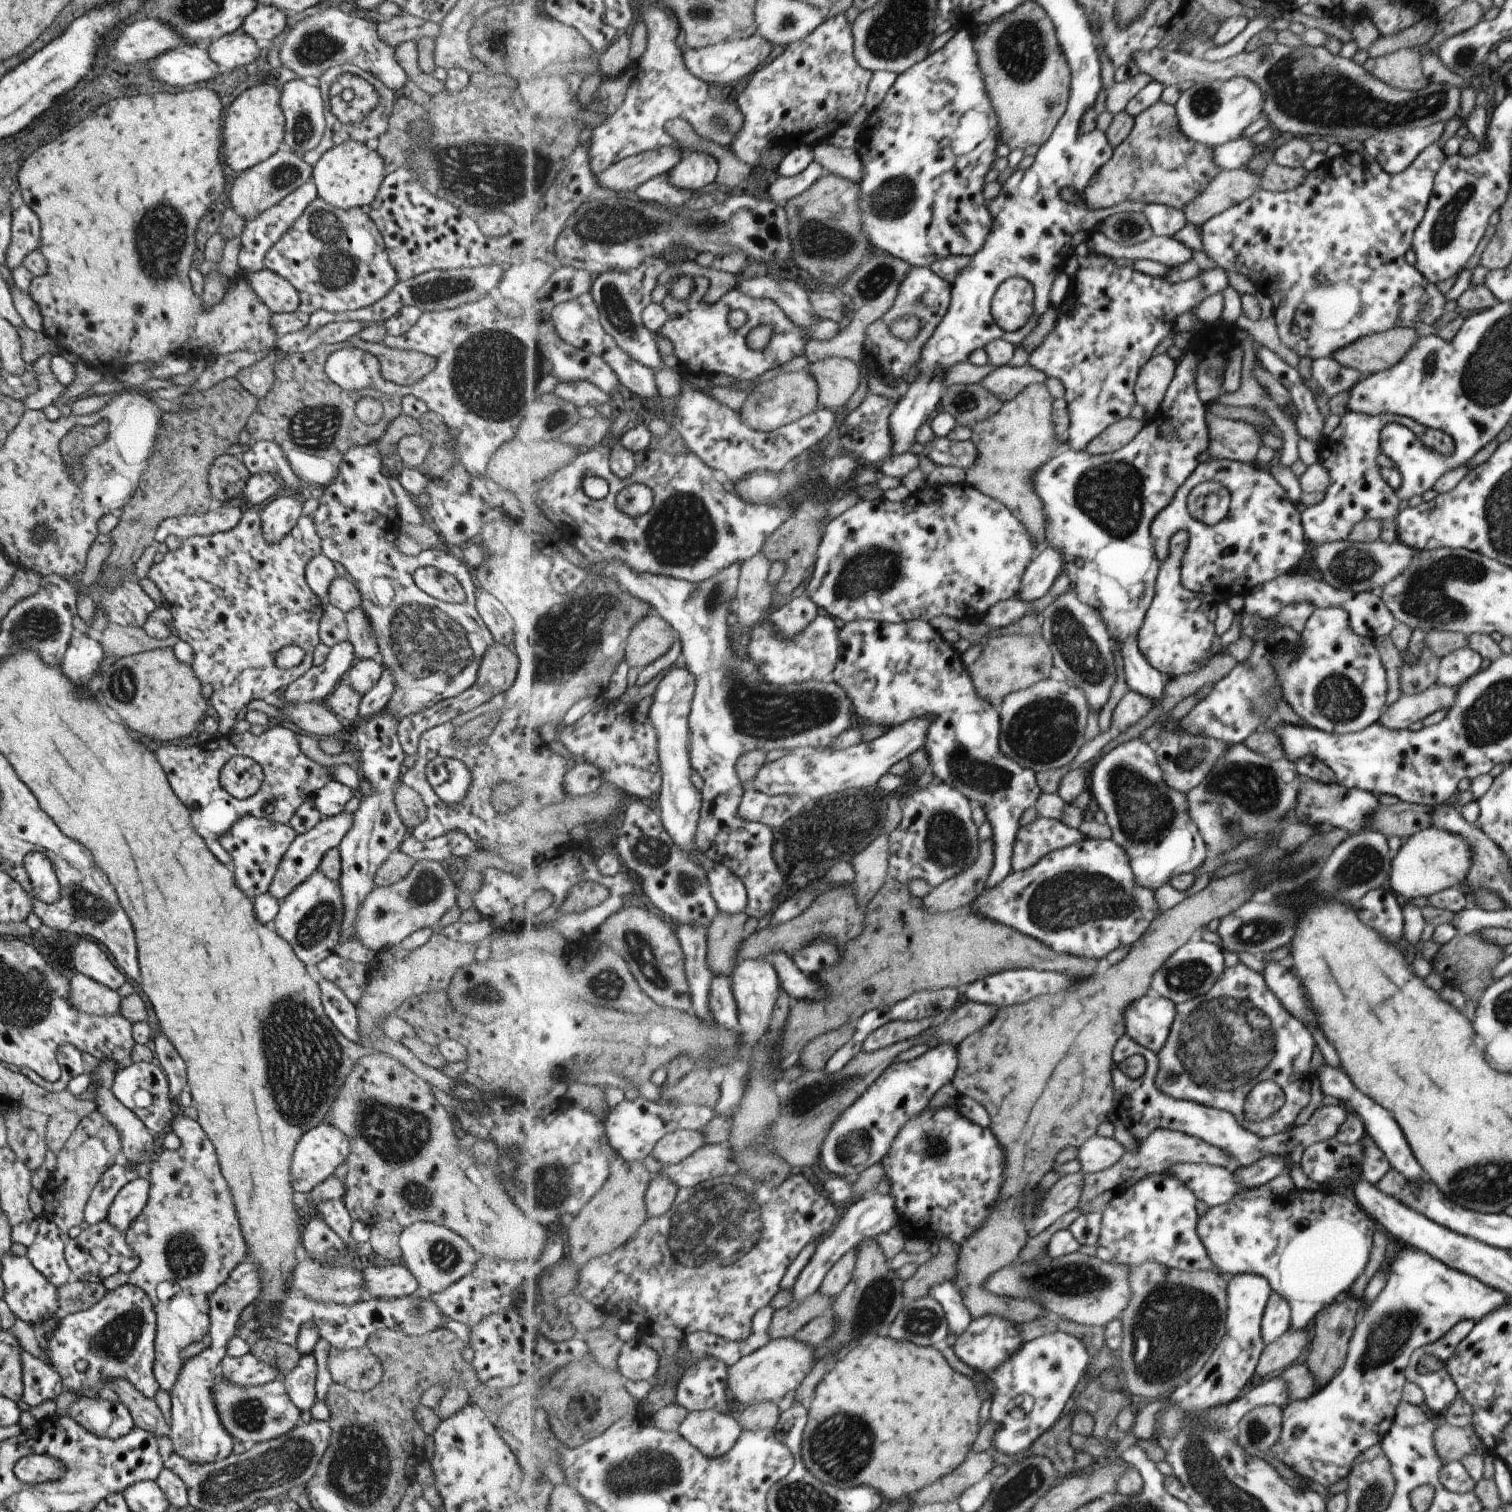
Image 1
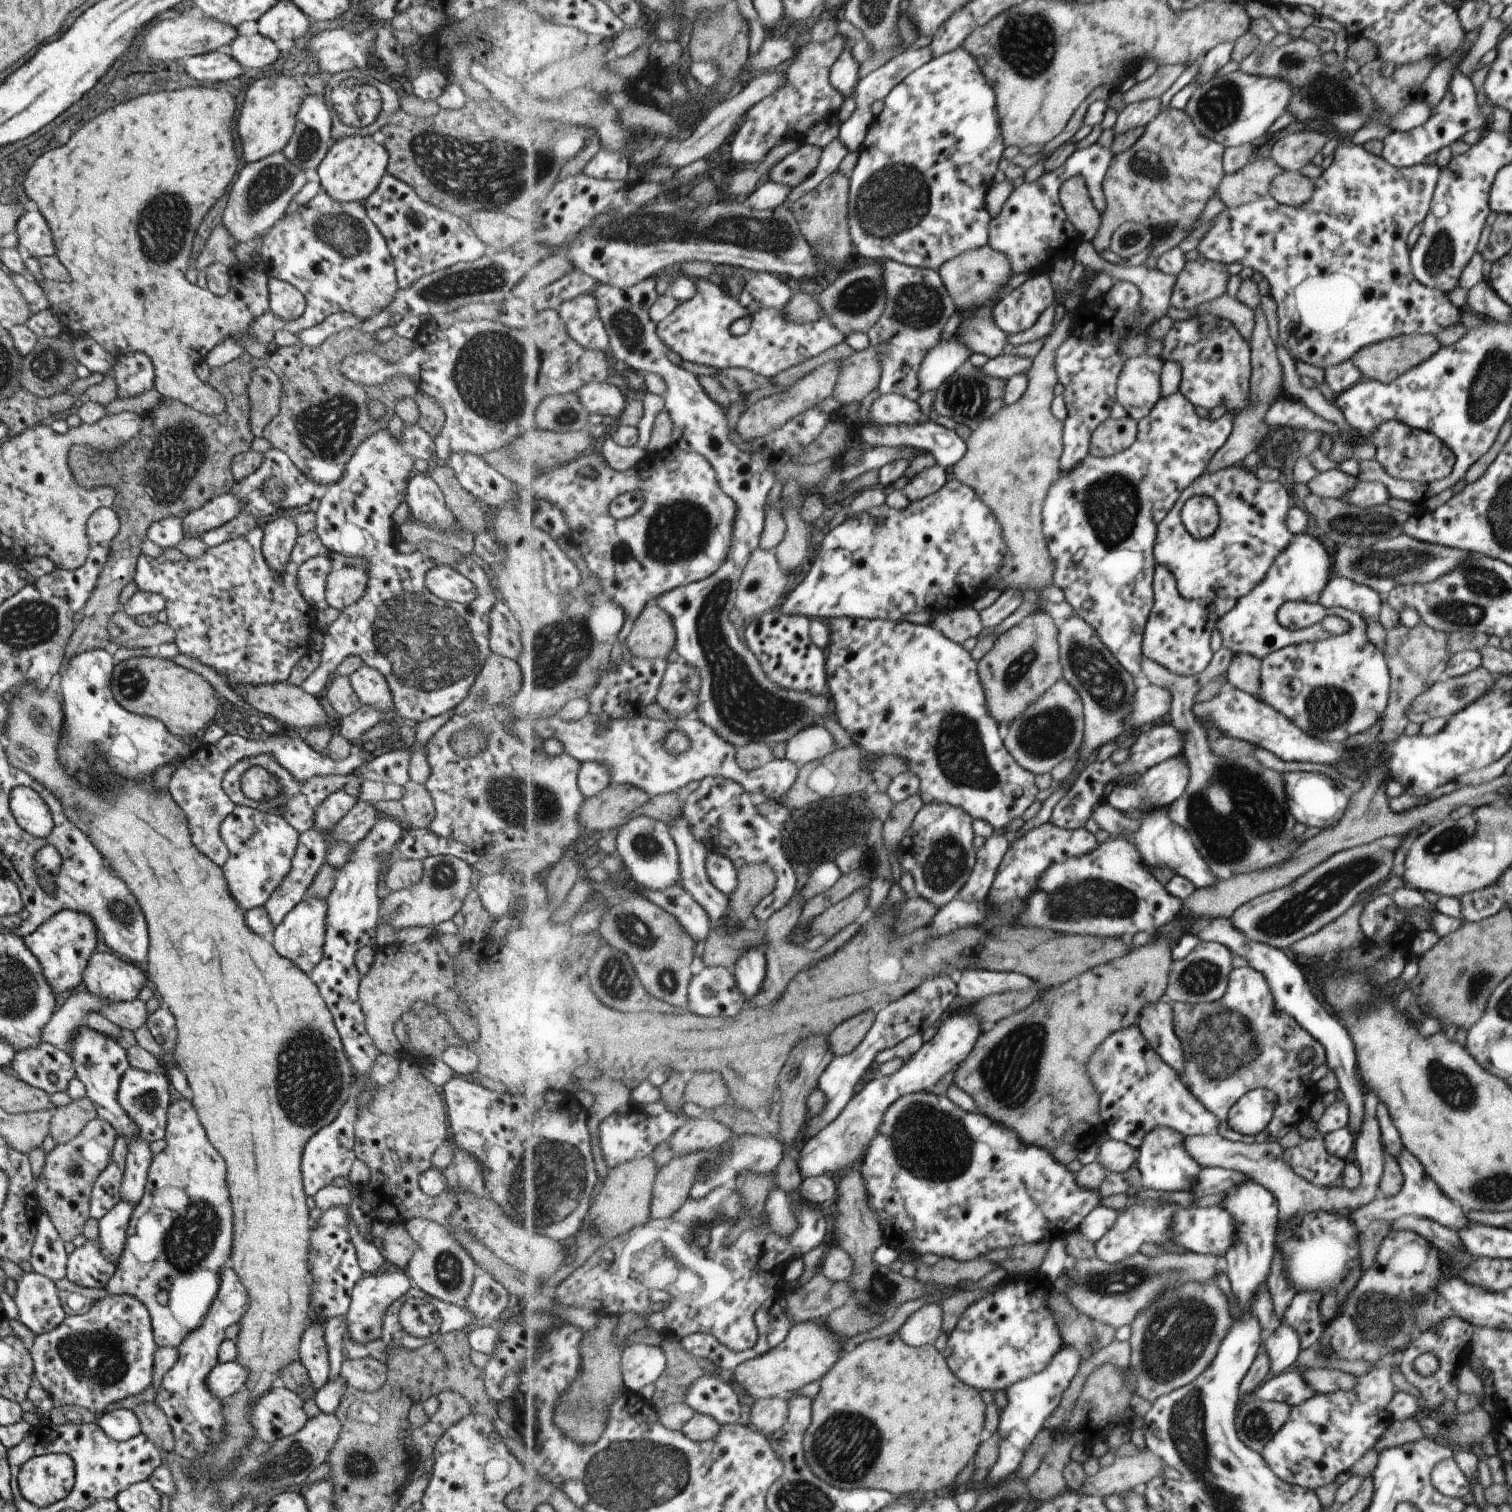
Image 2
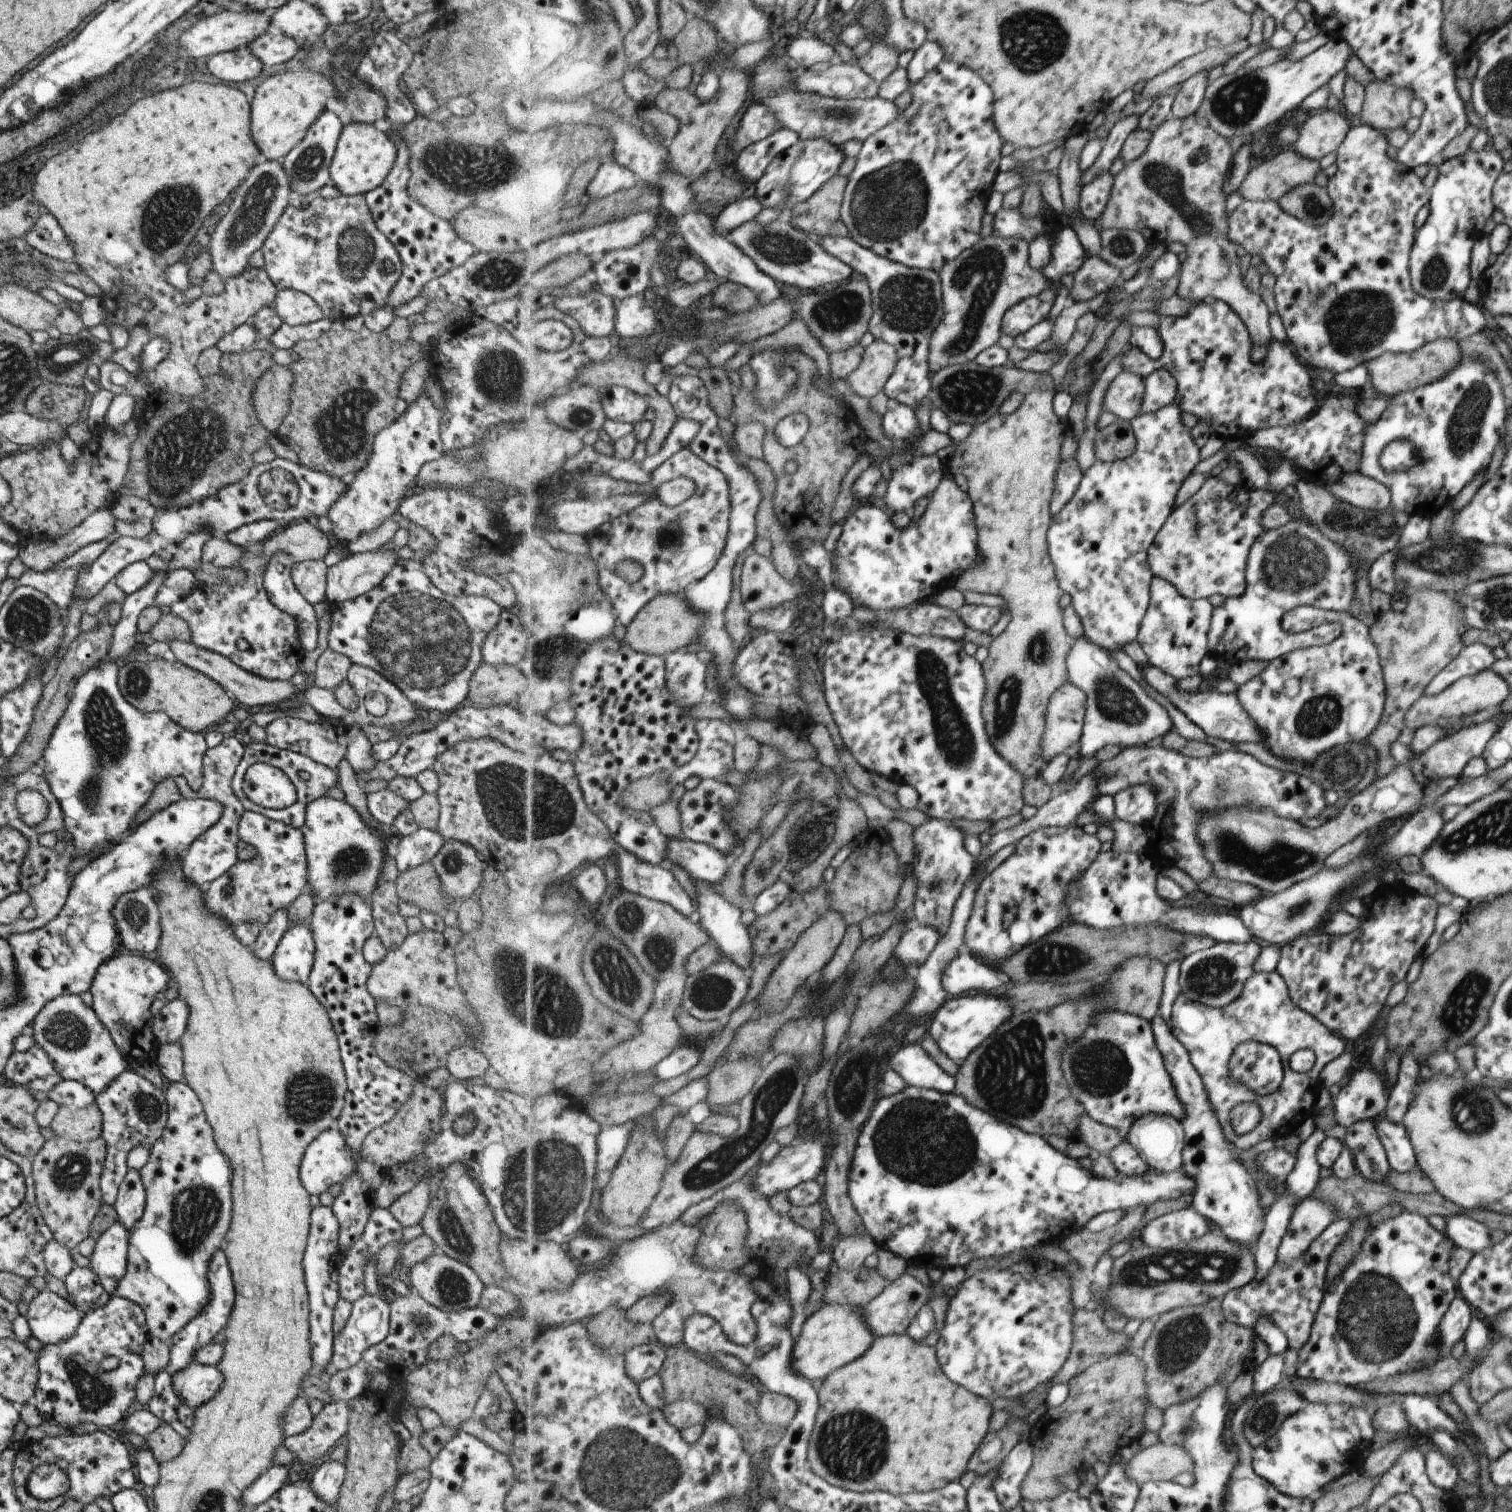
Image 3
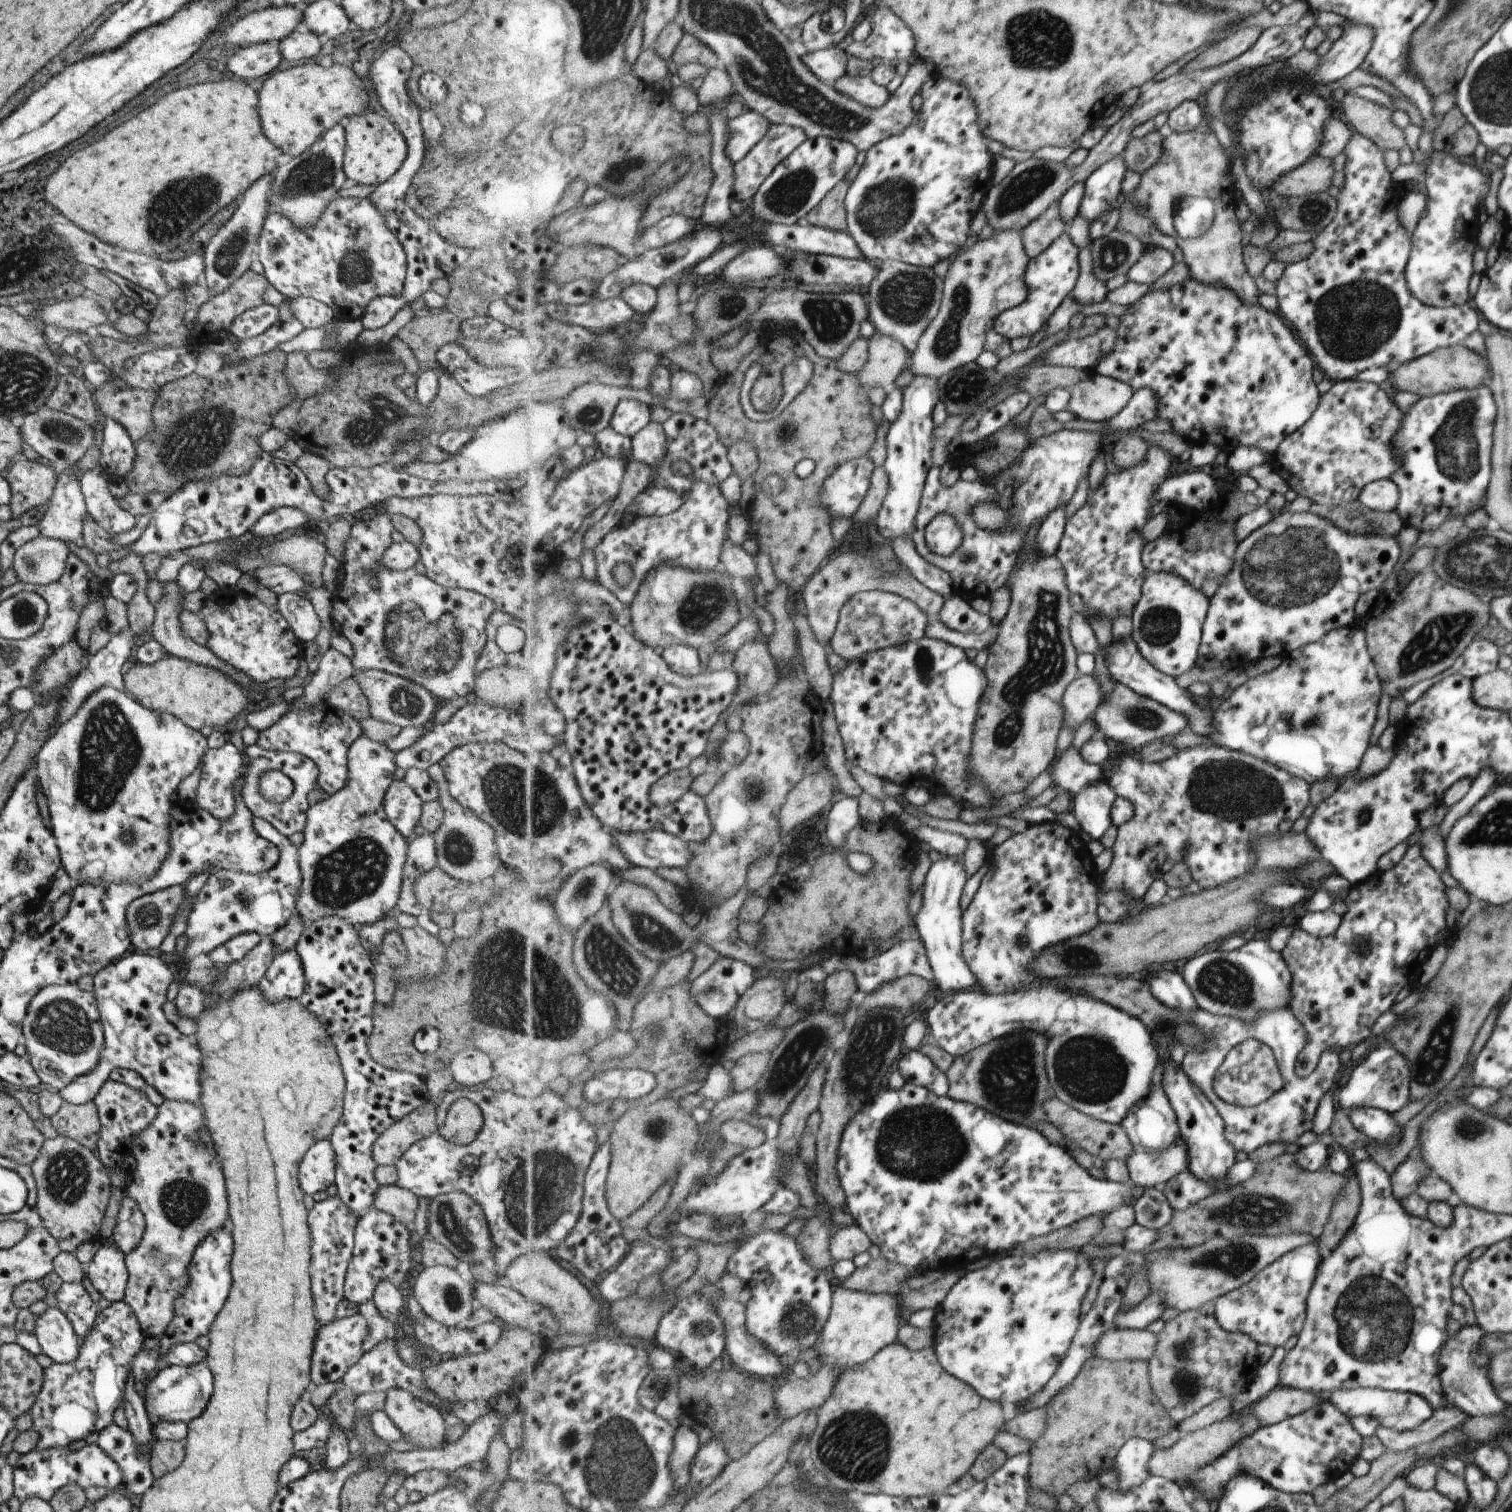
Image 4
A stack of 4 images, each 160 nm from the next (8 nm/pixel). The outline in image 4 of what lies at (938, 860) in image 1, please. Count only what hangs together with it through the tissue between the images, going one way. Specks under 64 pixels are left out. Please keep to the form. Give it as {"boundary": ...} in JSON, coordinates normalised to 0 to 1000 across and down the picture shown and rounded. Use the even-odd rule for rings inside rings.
{"boundary":[[[624,566],[615,573],[611,585],[610,598],[606,605],[606,613],[612,626],[618,649],[626,657],[647,653],[646,646],[638,634],[636,594],[640,585],[638,573],[636,570],[632,570],[630,567]]]}

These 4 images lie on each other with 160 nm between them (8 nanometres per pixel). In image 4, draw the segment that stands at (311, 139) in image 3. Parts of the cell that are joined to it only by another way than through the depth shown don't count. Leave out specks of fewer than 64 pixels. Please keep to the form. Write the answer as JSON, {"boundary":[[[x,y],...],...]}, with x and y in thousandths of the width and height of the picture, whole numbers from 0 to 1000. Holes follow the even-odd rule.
{"boundary":[[[227,81],[221,82],[200,101],[194,103],[192,107],[183,110],[179,115],[177,126],[178,140],[183,140],[192,146],[196,151],[206,150],[213,142],[217,134],[226,126],[229,116],[226,112],[226,103],[228,98]]]}

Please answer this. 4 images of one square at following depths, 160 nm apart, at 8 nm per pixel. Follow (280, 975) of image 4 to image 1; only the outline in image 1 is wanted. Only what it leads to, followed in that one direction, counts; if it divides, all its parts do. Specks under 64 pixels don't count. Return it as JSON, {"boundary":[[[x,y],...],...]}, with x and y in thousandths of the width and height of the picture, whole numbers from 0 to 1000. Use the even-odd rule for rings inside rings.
{"boundary":[[[207,575],[196,587],[194,587],[194,589],[191,590],[185,597],[183,605],[181,607],[179,612],[188,623],[191,623],[195,633],[201,639],[208,639],[212,635],[219,632],[220,628],[224,624],[226,608],[227,608],[227,595],[226,595],[224,583],[219,583],[218,581],[215,581],[215,578],[212,578],[211,575]]]}

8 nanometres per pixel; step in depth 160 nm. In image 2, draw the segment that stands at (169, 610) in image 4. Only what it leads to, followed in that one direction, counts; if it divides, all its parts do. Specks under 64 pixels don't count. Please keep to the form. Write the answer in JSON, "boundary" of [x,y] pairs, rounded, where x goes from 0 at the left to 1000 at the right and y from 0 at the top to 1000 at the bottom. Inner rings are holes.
{"boundary":[[[181,451],[175,453],[155,453],[153,455],[158,460],[161,464],[167,467],[170,471],[174,471],[177,474],[181,474],[182,476],[185,476],[186,479],[194,484],[196,481],[206,481],[206,480],[213,479],[218,475],[216,474],[214,468],[210,464],[210,462],[200,458],[199,454],[196,454],[190,452]]]}

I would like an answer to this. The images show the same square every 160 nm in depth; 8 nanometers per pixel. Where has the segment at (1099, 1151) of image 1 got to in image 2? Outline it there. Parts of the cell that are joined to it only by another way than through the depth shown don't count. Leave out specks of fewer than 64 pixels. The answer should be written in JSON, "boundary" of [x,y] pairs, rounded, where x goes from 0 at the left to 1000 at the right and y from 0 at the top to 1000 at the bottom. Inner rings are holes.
{"boundary":[[[735,753],[728,757],[726,768],[733,775],[745,776],[751,771],[751,761],[747,756]]]}

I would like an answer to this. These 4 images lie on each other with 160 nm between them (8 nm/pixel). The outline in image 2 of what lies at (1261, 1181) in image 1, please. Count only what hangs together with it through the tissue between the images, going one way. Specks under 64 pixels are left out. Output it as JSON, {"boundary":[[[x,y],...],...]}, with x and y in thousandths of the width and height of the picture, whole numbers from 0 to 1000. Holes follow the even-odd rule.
{"boundary":[[[794,772],[794,781],[789,784],[790,792],[797,791],[798,790],[806,790],[812,788],[814,784],[819,784],[821,782],[829,782],[826,778],[822,778],[821,775],[809,773],[808,772]]]}

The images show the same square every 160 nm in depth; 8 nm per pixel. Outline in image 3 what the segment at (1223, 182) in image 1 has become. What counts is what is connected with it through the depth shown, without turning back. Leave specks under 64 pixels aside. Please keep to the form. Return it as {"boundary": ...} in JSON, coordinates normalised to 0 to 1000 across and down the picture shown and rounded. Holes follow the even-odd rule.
{"boundary":[[[848,99],[841,106],[829,110],[818,126],[823,133],[845,133],[851,126],[867,121],[874,112],[870,106]]]}

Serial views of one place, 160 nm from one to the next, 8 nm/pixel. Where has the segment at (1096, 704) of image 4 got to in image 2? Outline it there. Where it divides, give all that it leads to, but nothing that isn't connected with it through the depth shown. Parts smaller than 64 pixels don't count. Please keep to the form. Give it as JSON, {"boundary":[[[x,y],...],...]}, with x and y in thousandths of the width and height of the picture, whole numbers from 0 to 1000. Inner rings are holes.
{"boundary":[[[702,450],[667,479],[663,489],[675,507],[683,512],[689,513],[704,503],[710,504],[716,493],[717,481],[717,463],[709,452]]]}

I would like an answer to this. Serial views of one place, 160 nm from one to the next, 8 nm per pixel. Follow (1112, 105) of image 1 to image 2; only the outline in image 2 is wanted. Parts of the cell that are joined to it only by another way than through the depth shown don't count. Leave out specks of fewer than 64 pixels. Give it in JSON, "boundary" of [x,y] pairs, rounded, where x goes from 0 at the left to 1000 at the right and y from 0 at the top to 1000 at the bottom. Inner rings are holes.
{"boundary":[[[785,43],[767,44],[757,54],[753,54],[743,62],[745,69],[760,65],[767,65],[778,54],[779,52],[786,46]]]}

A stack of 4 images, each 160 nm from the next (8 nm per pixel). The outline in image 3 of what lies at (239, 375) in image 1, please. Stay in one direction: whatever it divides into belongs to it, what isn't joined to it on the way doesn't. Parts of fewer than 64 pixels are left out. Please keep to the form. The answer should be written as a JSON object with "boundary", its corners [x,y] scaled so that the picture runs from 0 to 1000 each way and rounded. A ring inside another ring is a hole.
{"boundary":[[[181,241],[168,254],[167,269],[171,279],[178,286],[182,286],[190,274],[194,253],[192,244],[188,241]]]}

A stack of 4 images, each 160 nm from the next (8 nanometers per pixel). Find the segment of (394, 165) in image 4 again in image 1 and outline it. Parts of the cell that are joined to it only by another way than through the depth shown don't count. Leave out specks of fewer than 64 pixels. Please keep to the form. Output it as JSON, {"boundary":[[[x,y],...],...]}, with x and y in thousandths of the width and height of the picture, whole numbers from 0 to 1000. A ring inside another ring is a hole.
{"boundary":[[[228,93],[212,103],[206,110],[205,119],[208,122],[209,130],[216,135],[227,139],[232,137],[242,138],[248,131],[254,116],[254,108],[249,99],[244,99],[241,95]]]}

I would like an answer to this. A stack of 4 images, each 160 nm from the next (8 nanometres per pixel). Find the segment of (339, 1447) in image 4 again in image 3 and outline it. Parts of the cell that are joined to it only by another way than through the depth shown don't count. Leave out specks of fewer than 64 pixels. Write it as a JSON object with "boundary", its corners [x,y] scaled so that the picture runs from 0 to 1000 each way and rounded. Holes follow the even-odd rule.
{"boundary":[[[214,965],[210,969],[204,979],[206,986],[216,994],[222,995],[226,981],[228,978],[228,968]]]}

